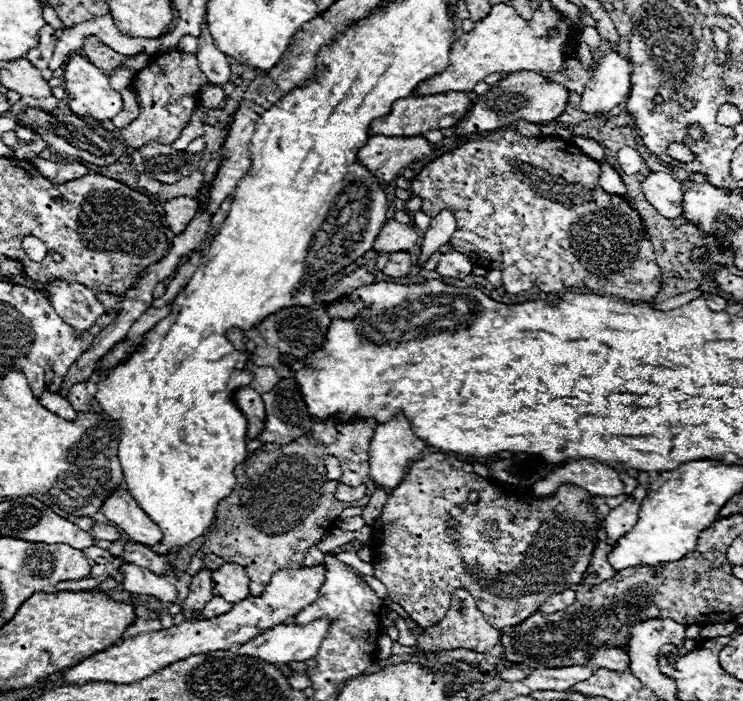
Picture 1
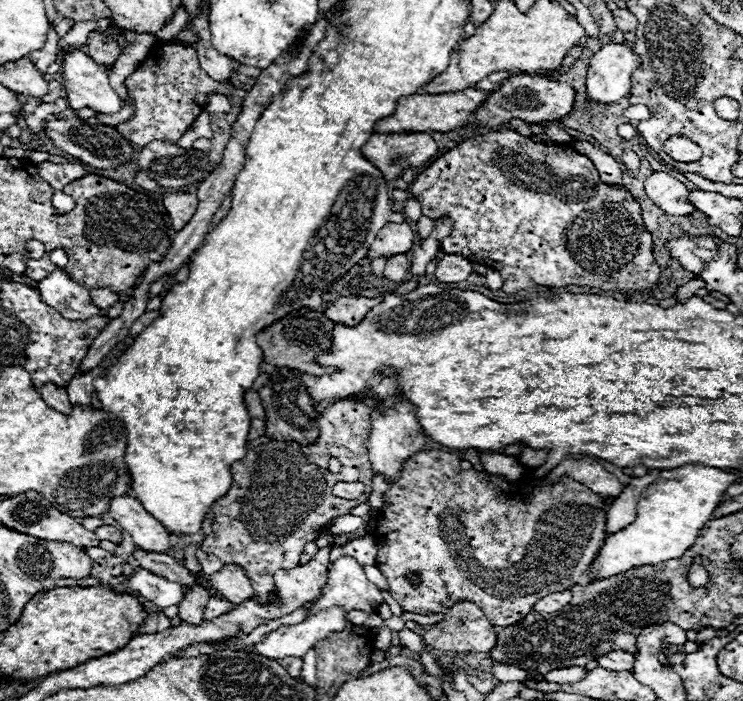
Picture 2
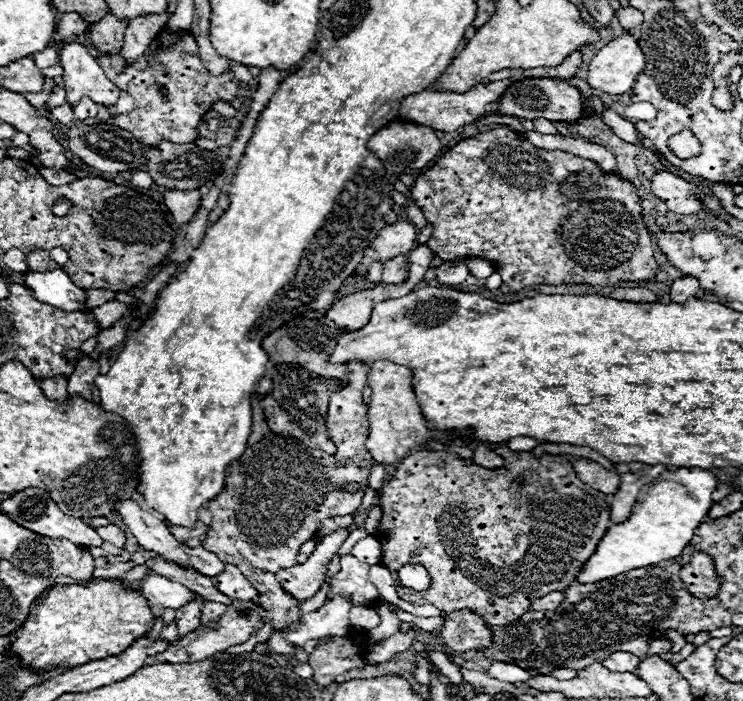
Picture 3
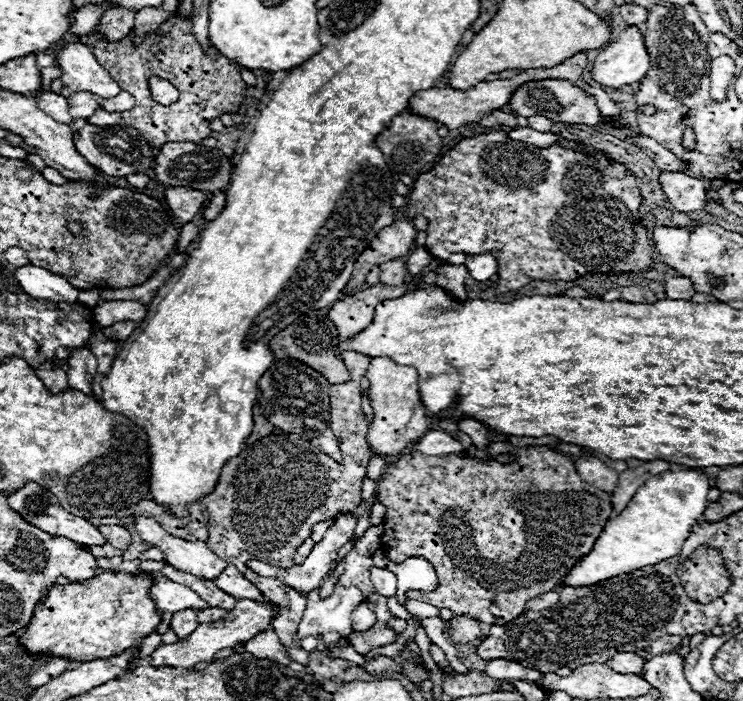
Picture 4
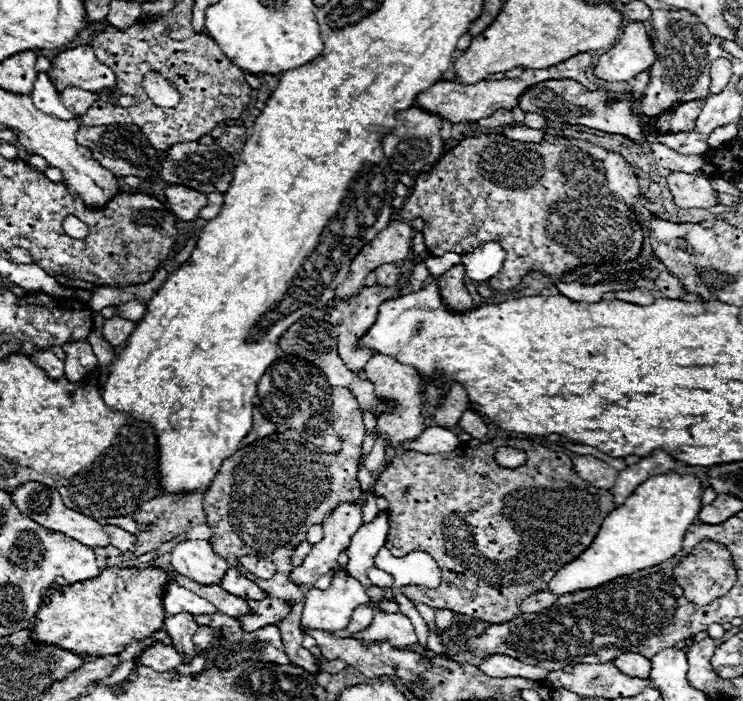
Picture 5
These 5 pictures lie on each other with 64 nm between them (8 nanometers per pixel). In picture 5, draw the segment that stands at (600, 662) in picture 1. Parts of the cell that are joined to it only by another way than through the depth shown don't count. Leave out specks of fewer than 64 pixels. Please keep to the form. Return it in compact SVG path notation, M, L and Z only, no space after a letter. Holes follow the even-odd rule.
M626 652L626 654L620 654L614 662L616 662L616 666L618 666L624 674L628 674L628 676L642 678L642 680L648 680L648 678L650 678L652 662L650 662L648 658L644 658L642 654Z

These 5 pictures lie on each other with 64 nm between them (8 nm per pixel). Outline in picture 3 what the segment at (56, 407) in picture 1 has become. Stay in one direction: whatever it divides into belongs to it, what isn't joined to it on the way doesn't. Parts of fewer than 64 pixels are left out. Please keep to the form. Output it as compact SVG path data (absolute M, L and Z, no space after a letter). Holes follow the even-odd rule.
M54 376L54 378L44 378L44 380L40 380L40 388L42 388L42 392L46 392L48 398L52 398L52 400L60 400L60 402L64 402L64 400L68 398L68 390L66 390L66 386L68 386L66 376Z

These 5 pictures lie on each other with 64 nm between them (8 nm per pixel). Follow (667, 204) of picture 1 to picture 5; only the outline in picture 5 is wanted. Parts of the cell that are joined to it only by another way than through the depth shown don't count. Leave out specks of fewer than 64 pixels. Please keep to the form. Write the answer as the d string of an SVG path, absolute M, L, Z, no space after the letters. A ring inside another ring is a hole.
M672 172L668 176L668 186L680 208L710 208L720 204L718 192L712 188L710 176L706 174Z

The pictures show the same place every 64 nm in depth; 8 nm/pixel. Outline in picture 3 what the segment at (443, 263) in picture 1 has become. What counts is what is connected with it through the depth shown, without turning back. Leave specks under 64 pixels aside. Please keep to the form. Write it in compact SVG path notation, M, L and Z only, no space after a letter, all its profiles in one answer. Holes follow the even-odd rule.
M446 260L444 264L440 264L436 268L436 280L440 284L446 284L446 286L458 286L462 284L462 280L466 280L468 276L468 266L466 262L458 262L458 260Z

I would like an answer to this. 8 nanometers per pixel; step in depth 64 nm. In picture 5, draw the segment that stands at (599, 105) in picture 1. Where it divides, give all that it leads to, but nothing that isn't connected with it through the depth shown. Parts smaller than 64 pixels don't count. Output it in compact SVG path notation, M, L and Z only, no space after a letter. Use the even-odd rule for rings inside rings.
M630 22L616 44L598 58L594 74L608 82L624 82L650 68L654 60L656 52L644 22Z

